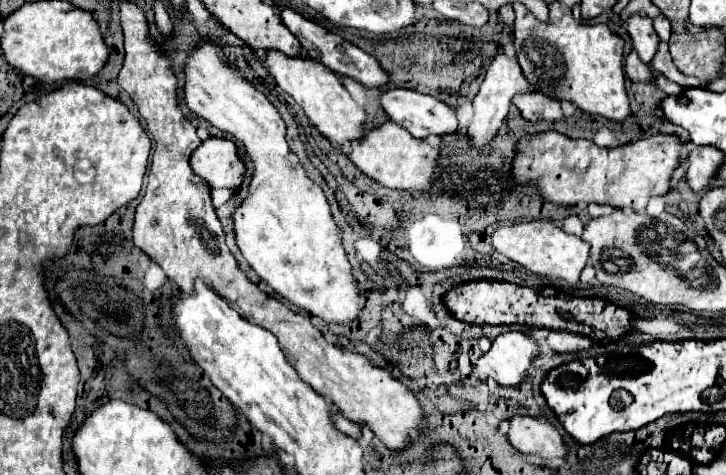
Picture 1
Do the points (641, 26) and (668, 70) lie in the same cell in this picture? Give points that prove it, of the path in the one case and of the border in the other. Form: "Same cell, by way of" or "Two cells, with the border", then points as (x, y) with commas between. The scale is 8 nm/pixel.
Two cells, with the border (650, 64), (651, 60), (654, 58), (654, 55), (656, 55), (656, 53), (658, 52), (658, 47), (661, 42)

